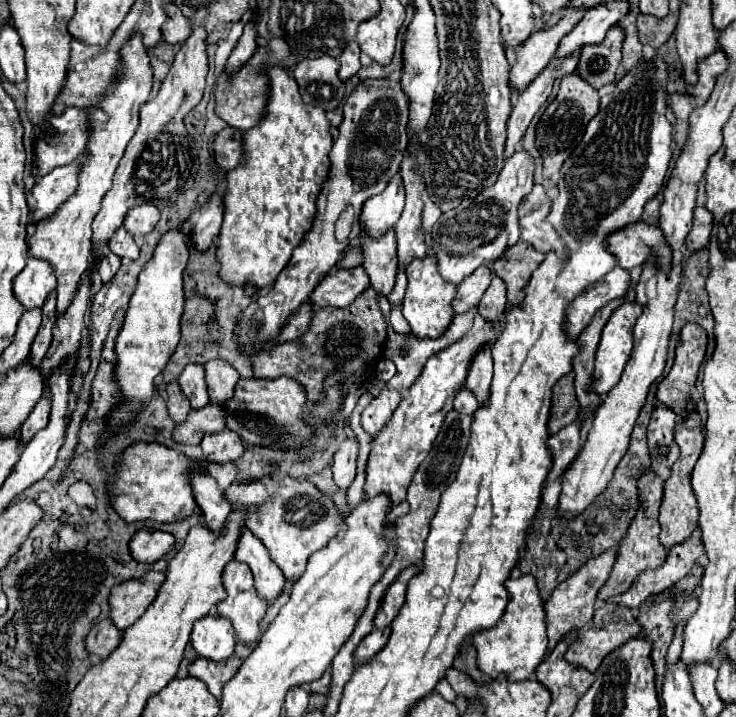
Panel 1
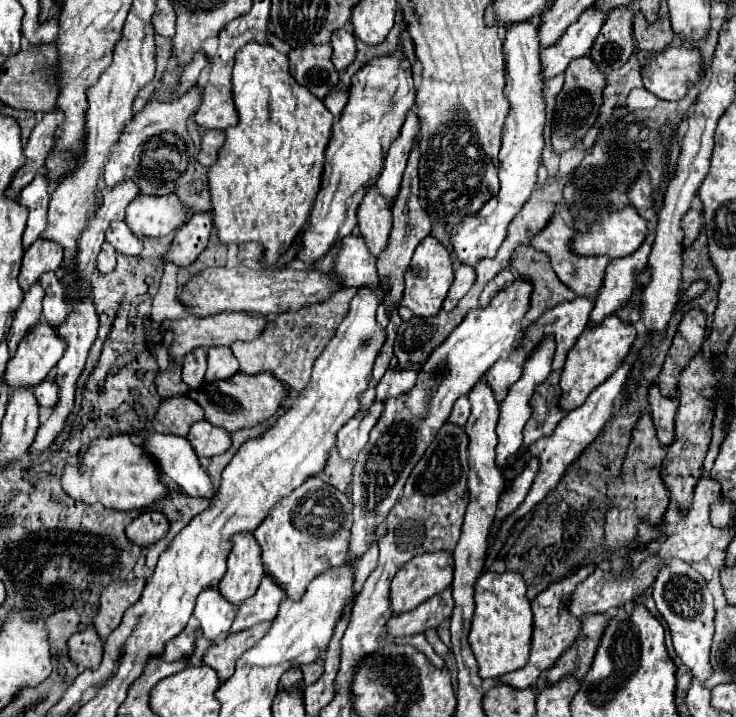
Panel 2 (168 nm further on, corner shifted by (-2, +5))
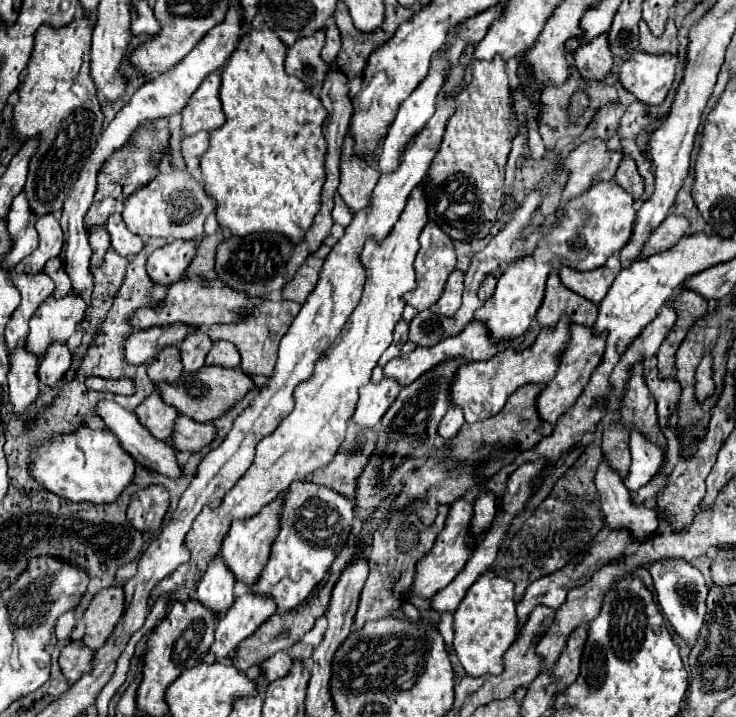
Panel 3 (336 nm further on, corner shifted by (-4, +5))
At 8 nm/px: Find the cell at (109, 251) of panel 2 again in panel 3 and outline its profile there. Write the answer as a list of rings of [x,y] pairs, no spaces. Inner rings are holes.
[[[93,227],[89,231],[89,243],[91,243],[91,267],[99,267],[103,263],[103,257],[107,253],[107,249],[111,247],[111,241],[109,241],[109,233],[105,227]]]

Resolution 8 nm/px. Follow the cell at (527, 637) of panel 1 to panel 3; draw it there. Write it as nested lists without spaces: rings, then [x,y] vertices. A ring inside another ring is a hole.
[[[483,573],[467,591],[465,601],[461,601],[453,619],[455,619],[453,645],[467,675],[481,677],[503,673],[503,655],[519,637],[519,619],[515,613],[513,583],[503,577]]]

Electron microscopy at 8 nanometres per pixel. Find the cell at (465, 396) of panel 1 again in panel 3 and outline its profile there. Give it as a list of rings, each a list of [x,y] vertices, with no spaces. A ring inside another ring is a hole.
[[[451,405],[449,411],[445,413],[443,421],[439,423],[439,435],[445,439],[453,439],[463,425],[465,425],[465,417],[463,417],[461,409],[457,409],[457,405]]]

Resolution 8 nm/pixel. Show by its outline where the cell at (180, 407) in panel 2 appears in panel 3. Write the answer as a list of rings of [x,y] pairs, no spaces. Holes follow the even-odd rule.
[[[153,391],[137,409],[135,409],[137,419],[161,441],[171,441],[175,421],[179,417],[177,409],[167,405],[159,391]]]

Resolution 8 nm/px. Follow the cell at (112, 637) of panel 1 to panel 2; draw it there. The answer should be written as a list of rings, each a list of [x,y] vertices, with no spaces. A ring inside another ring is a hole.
[[[87,627],[83,633],[71,635],[67,641],[69,659],[83,669],[97,669],[101,663],[101,639],[95,633],[95,627]]]

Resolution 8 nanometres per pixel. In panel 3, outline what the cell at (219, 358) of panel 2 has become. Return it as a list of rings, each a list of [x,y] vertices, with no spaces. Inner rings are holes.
[[[213,341],[213,347],[205,359],[207,365],[219,365],[219,367],[227,367],[227,369],[235,369],[239,367],[239,351],[233,343],[229,341]]]

